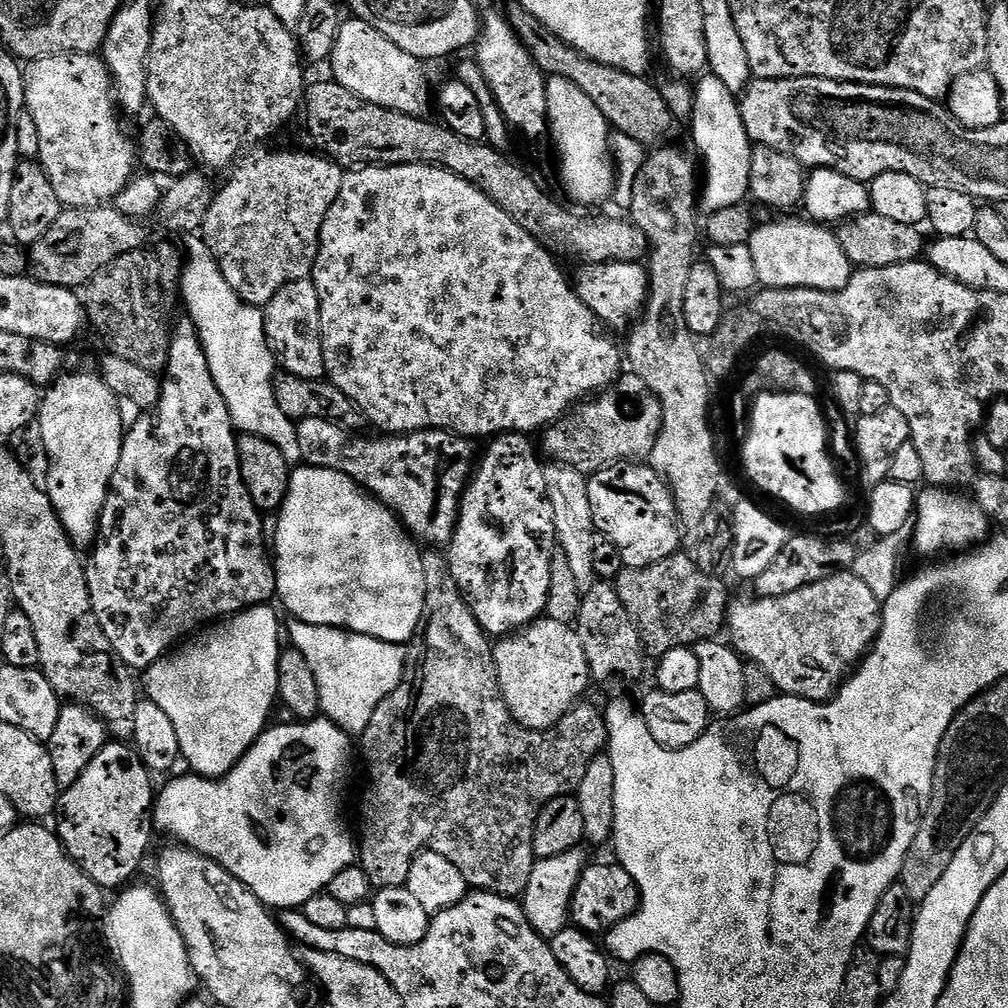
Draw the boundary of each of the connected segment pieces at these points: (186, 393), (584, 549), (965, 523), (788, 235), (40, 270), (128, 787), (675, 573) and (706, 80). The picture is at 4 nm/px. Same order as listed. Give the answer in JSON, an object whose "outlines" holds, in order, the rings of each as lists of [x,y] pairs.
{"outlines":[[[[184,318],[177,328],[175,325],[171,329],[169,360],[167,368],[162,373],[159,402],[156,403],[154,410],[141,411],[134,426],[124,433],[118,470],[114,470],[114,478],[108,487],[108,497],[100,515],[100,529],[96,531],[96,542],[90,549],[92,557],[87,557],[86,560],[90,602],[94,606],[98,626],[102,626],[102,634],[110,638],[110,646],[114,646],[114,654],[118,654],[118,658],[122,658],[122,662],[126,662],[128,668],[147,670],[150,665],[168,655],[181,641],[191,637],[197,630],[221,618],[235,616],[236,613],[244,612],[247,608],[268,604],[276,596],[276,565],[270,555],[269,545],[268,548],[264,545],[264,524],[260,521],[263,520],[262,514],[254,506],[250,498],[250,490],[246,490],[246,482],[242,482],[237,439],[238,430],[232,425],[230,410],[226,410],[226,398],[222,398],[214,382],[214,374],[210,374],[210,362],[206,362],[206,354],[196,325],[191,319]]],[[[555,462],[543,465],[546,478],[546,494],[550,506],[554,510],[554,526],[556,527],[557,545],[570,558],[570,567],[574,578],[582,586],[596,580],[594,574],[594,538],[597,530],[594,526],[594,514],[590,510],[590,494],[588,493],[588,476],[574,470],[574,466],[566,466]]],[[[928,486],[925,489],[925,492],[921,491],[916,498],[915,531],[911,538],[911,543],[922,555],[936,558],[941,554],[956,554],[961,550],[979,546],[989,539],[988,515],[971,495],[963,496],[960,493],[963,491],[939,486]]],[[[788,218],[757,225],[747,242],[754,254],[759,285],[764,288],[810,288],[823,292],[844,289],[854,271],[835,233],[821,223]]],[[[101,206],[99,208],[64,208],[58,222],[38,238],[38,242],[31,245],[28,252],[30,272],[41,284],[58,286],[59,288],[83,289],[91,285],[93,280],[104,267],[119,262],[124,257],[131,257],[144,244],[143,223],[137,222],[133,217],[122,214],[114,206]]],[[[109,742],[98,754],[94,762],[82,770],[82,778],[74,786],[63,789],[58,805],[60,821],[54,824],[60,843],[68,851],[69,858],[86,873],[101,890],[116,888],[120,890],[129,883],[128,880],[140,868],[148,847],[152,844],[154,833],[154,788],[152,792],[153,773],[148,771],[135,747],[128,742]]],[[[684,555],[662,558],[662,562],[654,562],[654,566],[645,568],[623,568],[614,581],[618,598],[622,598],[622,606],[626,606],[626,614],[630,614],[640,641],[644,643],[644,651],[652,658],[659,658],[671,648],[695,646],[703,640],[719,637],[726,628],[730,595],[723,584],[725,581],[721,577],[704,574],[691,555]]],[[[707,73],[695,85],[690,117],[692,138],[706,168],[706,186],[700,194],[701,209],[708,214],[745,203],[751,193],[755,169],[754,142],[741,116],[737,95],[720,78]]]]}

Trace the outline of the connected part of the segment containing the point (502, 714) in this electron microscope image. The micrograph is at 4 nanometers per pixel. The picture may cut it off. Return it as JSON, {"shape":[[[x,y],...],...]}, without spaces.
{"shape":[[[428,550],[422,555],[422,574],[424,575],[424,618],[422,621],[422,636],[424,632],[424,641],[420,644],[420,649],[417,650],[416,656],[411,657],[411,667],[416,667],[420,671],[420,677],[417,678],[416,684],[405,682],[399,684],[389,696],[382,698],[382,702],[378,706],[378,710],[374,710],[374,718],[370,718],[370,726],[366,726],[363,736],[359,737],[358,744],[364,747],[364,764],[368,767],[368,784],[372,788],[368,788],[364,792],[364,801],[360,804],[360,816],[364,821],[360,824],[360,836],[358,832],[358,863],[362,870],[366,870],[366,878],[370,878],[373,889],[379,890],[382,888],[402,888],[405,887],[410,878],[410,866],[414,862],[414,858],[419,852],[433,852],[434,854],[442,854],[442,858],[450,858],[450,862],[454,862],[454,866],[458,866],[458,870],[462,870],[462,878],[466,878],[469,889],[479,890],[482,892],[493,892],[499,896],[510,896],[513,898],[523,897],[526,890],[526,882],[530,882],[530,870],[535,866],[538,857],[534,854],[532,843],[534,842],[534,826],[538,822],[538,814],[546,806],[546,802],[550,802],[559,796],[570,796],[575,794],[578,786],[582,782],[582,778],[586,775],[586,766],[590,766],[590,762],[594,762],[596,756],[601,755],[608,746],[608,721],[605,713],[600,712],[594,705],[588,704],[589,702],[581,702],[576,705],[572,711],[567,712],[565,716],[560,719],[560,723],[554,728],[547,728],[544,732],[535,732],[529,728],[523,728],[522,725],[517,724],[513,720],[510,710],[506,706],[506,702],[500,693],[500,683],[498,682],[498,674],[496,673],[496,663],[492,657],[492,649],[494,647],[493,641],[490,639],[488,633],[482,630],[482,626],[478,626],[478,618],[474,618],[474,614],[470,610],[470,606],[466,602],[466,598],[462,594],[462,590],[458,586],[458,582],[454,582],[454,574],[448,565],[448,557],[443,551]]]}

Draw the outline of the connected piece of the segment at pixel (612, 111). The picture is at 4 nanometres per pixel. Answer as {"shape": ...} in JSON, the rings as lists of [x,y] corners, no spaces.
{"shape":[[[512,2],[512,5],[506,8],[506,15],[514,34],[518,36],[522,46],[530,54],[530,58],[534,58],[536,65],[543,70],[545,77],[561,76],[570,82],[574,82],[574,86],[578,86],[578,90],[582,90],[582,94],[589,96],[598,106],[598,110],[604,112],[604,117],[608,119],[609,125],[617,133],[629,136],[634,142],[643,144],[645,149],[655,149],[667,141],[664,139],[672,132],[674,117],[670,106],[666,106],[663,91],[659,87],[655,88],[648,81],[647,75],[635,76],[626,70],[618,70],[614,66],[606,66],[602,62],[594,62],[590,58],[586,58],[578,50],[574,50],[574,46],[562,42],[562,38],[558,38],[558,34],[554,34],[554,30],[550,30],[542,22],[538,22],[538,18],[534,18],[534,14],[527,12],[518,2]]]}

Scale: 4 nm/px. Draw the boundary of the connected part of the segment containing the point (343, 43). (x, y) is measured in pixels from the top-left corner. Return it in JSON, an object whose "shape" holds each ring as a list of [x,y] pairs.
{"shape":[[[355,18],[343,21],[334,42],[330,61],[331,79],[346,90],[358,94],[366,102],[374,102],[386,110],[398,110],[421,118],[427,117],[428,103],[433,103],[434,96],[428,93],[428,76],[424,73],[425,65],[414,54],[394,46],[386,34],[374,30],[366,22]]]}

